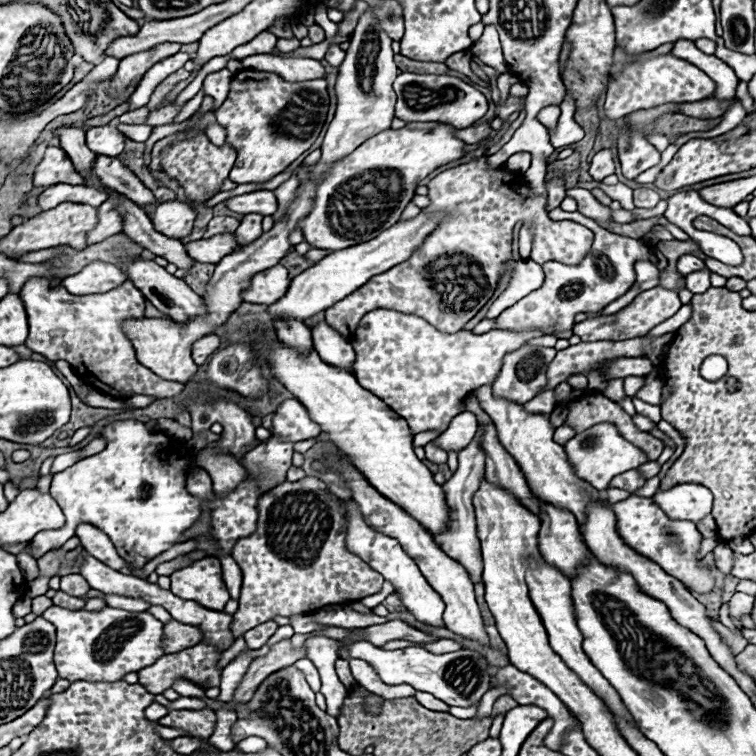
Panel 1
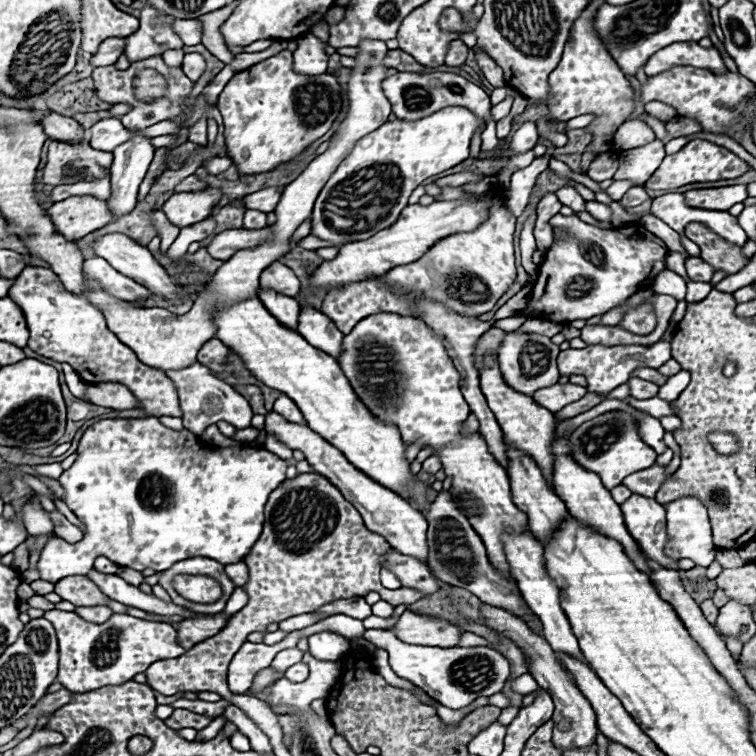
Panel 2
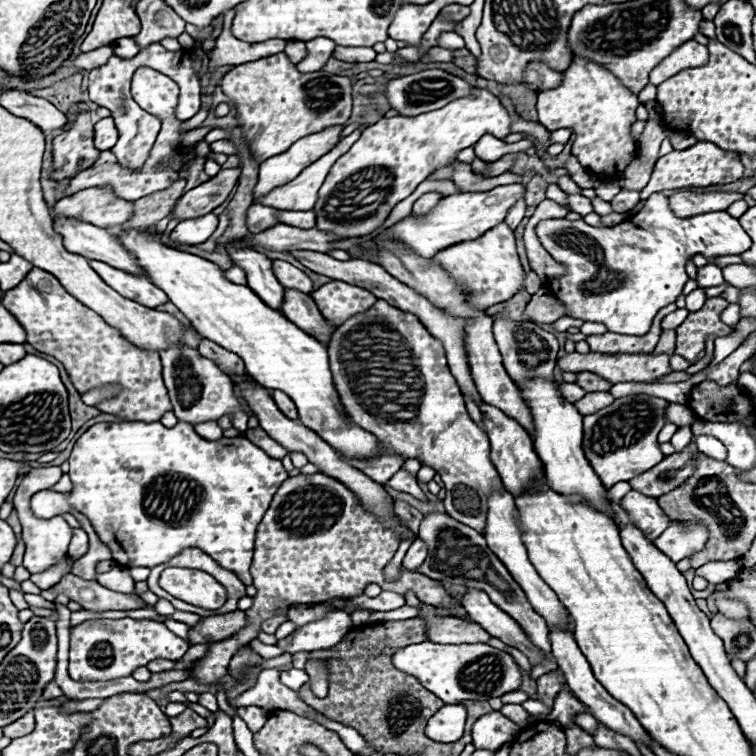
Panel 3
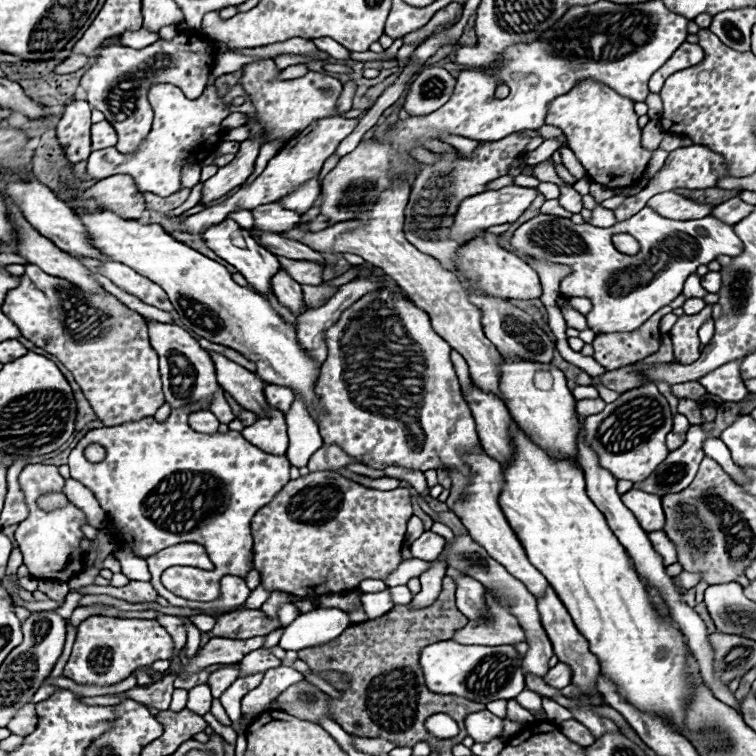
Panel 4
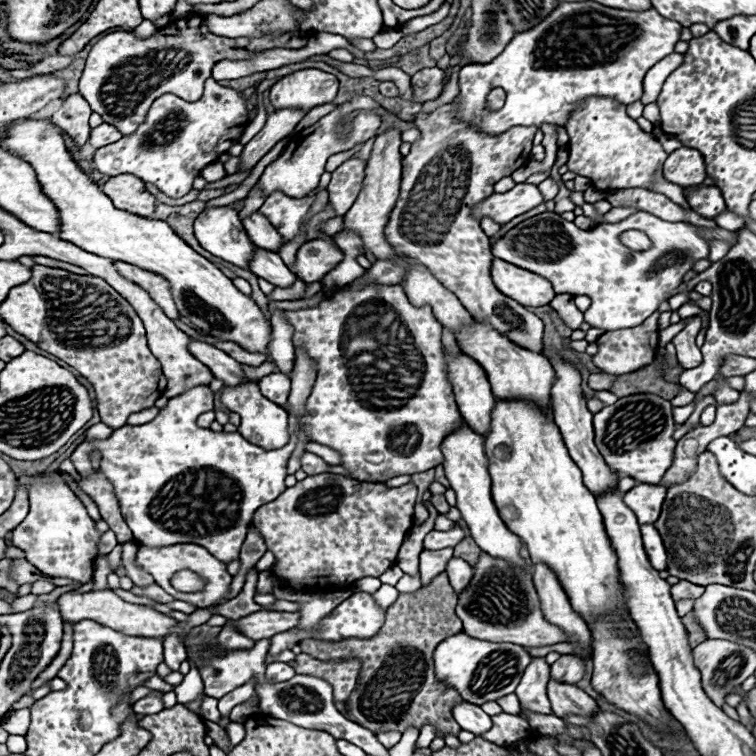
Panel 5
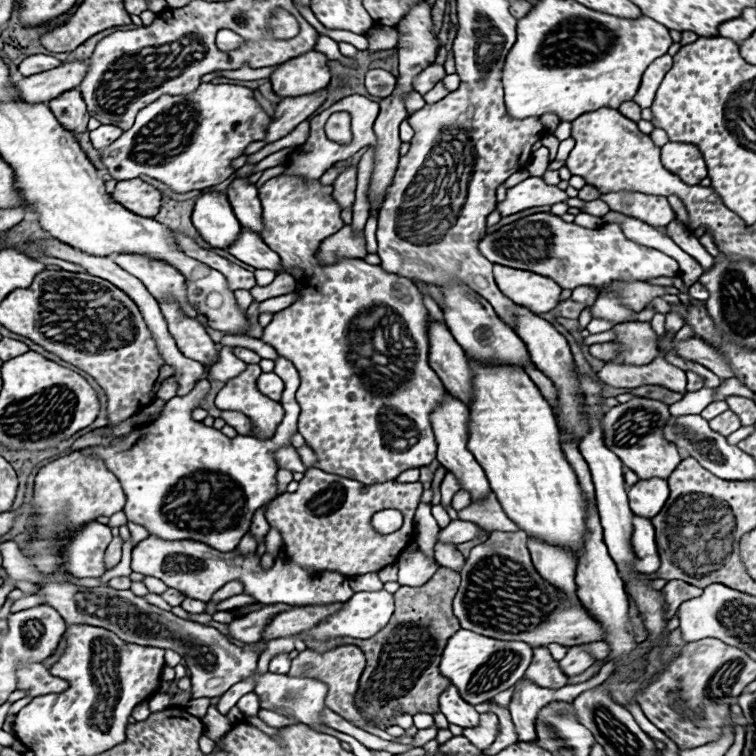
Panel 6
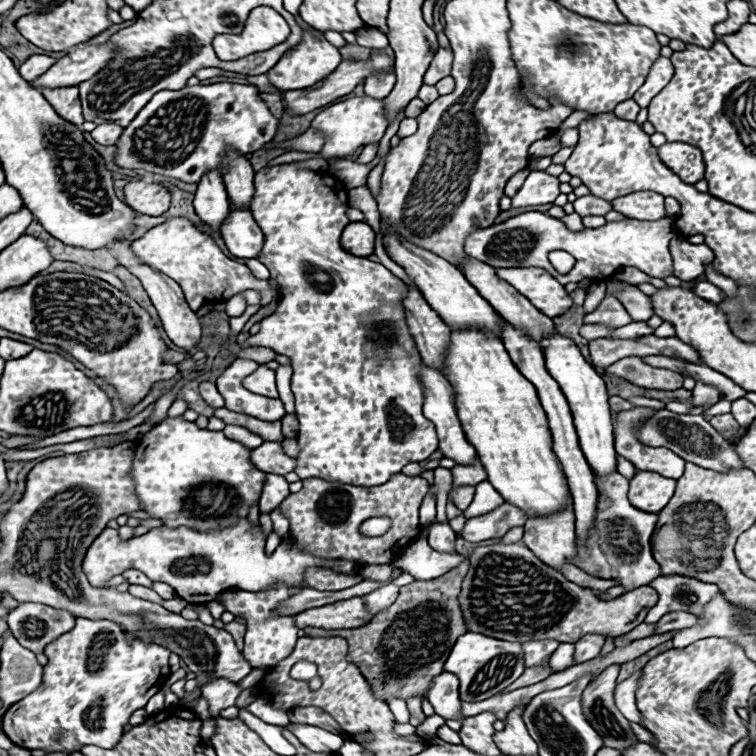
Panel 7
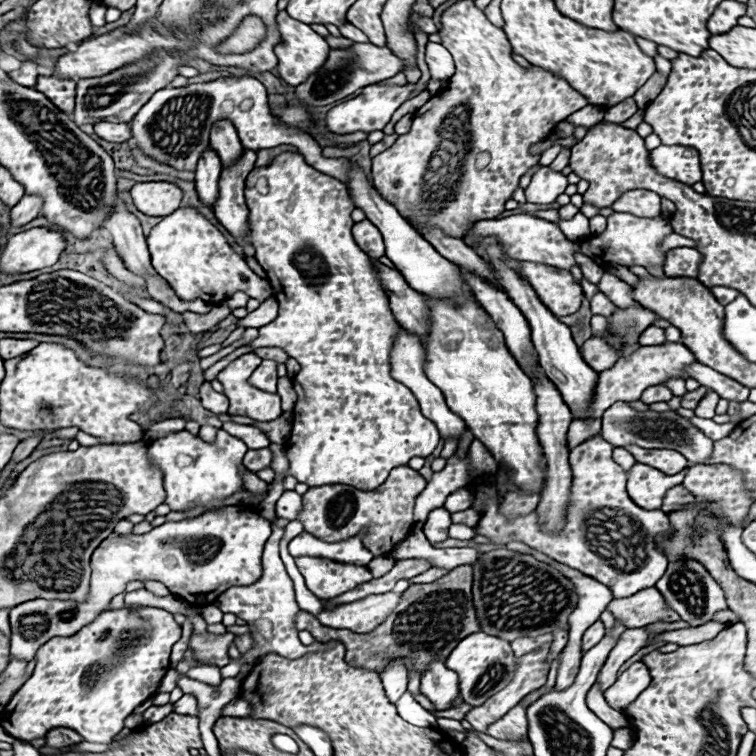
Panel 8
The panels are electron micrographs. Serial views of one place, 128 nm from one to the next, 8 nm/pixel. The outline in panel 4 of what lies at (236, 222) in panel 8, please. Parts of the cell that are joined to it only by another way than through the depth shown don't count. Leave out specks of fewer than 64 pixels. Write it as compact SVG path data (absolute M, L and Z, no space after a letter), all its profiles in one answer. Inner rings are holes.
M278 272L274 278L272 278L272 292L274 296L278 298L278 302L282 306L286 306L294 316L298 316L300 308L304 306L304 300L302 300L302 288L298 282L290 280L290 276L286 272Z

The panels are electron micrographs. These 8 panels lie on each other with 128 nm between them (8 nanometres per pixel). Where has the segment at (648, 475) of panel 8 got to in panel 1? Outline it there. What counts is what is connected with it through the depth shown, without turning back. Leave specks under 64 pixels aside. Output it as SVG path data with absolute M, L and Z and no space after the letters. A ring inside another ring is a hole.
M630 496L622 502L610 506L616 516L616 532L634 552L656 562L666 574L682 580L692 592L710 594L716 586L716 578L712 576L710 566L696 560L696 552L700 550L702 534L696 530L696 524L690 520L670 520L650 498Z

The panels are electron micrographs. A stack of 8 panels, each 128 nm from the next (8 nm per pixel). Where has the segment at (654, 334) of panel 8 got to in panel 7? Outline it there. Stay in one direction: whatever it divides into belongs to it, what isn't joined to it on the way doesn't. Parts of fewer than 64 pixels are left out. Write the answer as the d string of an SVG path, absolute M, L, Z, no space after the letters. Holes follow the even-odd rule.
M632 322L632 324L626 324L626 326L620 326L620 328L614 328L612 330L612 338L626 338L626 340L632 340L632 338L638 338L638 336L646 336L646 334L652 334L654 330L648 326L648 324L638 324L638 322Z

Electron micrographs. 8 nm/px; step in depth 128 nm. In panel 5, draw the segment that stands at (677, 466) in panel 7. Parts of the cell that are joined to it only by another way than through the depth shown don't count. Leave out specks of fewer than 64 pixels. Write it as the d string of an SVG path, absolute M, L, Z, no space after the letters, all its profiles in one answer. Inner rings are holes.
M656 394L624 396L616 404L604 406L598 414L594 414L596 446L602 452L602 456L606 458L606 464L610 468L614 468L618 474L626 474L640 484L656 484L656 480L660 480L664 476L666 468L670 468L670 460L674 458L674 444L676 444L672 440L674 428L676 428L676 424L672 420L672 404Z

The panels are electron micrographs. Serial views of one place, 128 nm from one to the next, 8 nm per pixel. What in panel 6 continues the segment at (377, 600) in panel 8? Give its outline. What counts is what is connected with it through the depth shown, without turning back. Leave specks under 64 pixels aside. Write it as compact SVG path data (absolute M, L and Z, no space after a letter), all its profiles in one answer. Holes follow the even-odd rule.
M342 604L318 606L318 608L292 608L288 612L280 612L268 620L262 638L272 640L278 636L290 636L294 632L302 632L306 628L312 628L314 624L318 624L318 620L324 620L326 616L330 616L330 612L336 612L338 608L342 608Z

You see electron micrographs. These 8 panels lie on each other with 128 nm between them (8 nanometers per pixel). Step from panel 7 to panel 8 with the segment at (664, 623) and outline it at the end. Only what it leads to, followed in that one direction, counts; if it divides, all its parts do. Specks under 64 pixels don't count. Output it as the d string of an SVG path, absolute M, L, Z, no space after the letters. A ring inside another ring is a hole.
M644 588L630 598L612 600L608 612L626 628L642 628L652 622L678 622L679 614L666 608L662 594L656 588Z

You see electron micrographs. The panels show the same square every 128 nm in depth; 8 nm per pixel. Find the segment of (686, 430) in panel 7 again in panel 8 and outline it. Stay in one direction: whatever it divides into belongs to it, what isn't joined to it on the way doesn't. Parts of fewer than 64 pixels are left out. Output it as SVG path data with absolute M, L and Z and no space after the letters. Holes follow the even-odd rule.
M612 404L604 416L602 416L602 438L608 440L612 446L622 446L622 444L638 444L642 448L674 448L686 456L690 464L704 464L712 452L714 452L714 442L702 434L696 426L690 424L690 420L682 418L680 414L668 410L668 412L636 412L628 404Z

